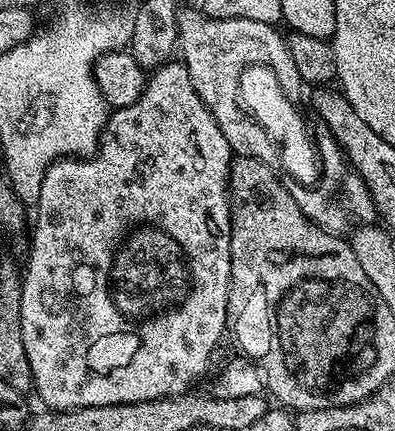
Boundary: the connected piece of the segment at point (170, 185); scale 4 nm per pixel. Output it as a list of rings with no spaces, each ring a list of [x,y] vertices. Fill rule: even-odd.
[[[166,62],[162,68],[152,69],[151,75],[146,79],[142,96],[134,105],[116,109],[105,123],[101,131],[101,142],[97,145],[97,151],[88,158],[66,158],[55,160],[53,165],[45,171],[45,177],[39,190],[39,198],[35,202],[37,208],[37,221],[33,224],[33,245],[29,248],[29,269],[26,267],[21,282],[21,329],[27,338],[33,336],[113,336],[113,348],[109,344],[68,344],[65,340],[37,340],[26,343],[27,362],[31,362],[31,374],[33,375],[33,388],[37,396],[42,400],[46,409],[54,412],[71,412],[74,408],[90,408],[91,406],[115,406],[116,404],[135,404],[137,402],[151,402],[152,400],[167,400],[170,396],[183,396],[190,391],[189,388],[209,368],[209,359],[221,340],[221,335],[226,335],[229,322],[229,287],[231,286],[231,218],[233,210],[229,203],[229,170],[233,167],[235,153],[227,138],[223,138],[223,130],[215,122],[215,118],[199,94],[195,94],[195,86],[191,86],[191,74],[187,74],[184,63]]]

